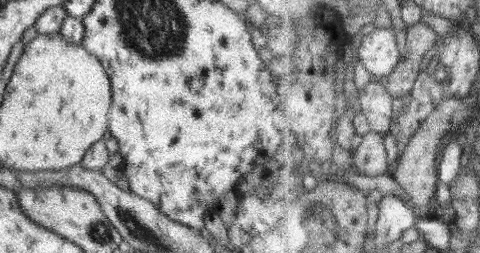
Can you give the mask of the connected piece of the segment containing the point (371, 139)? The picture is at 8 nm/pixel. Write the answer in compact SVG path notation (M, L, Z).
M372 131L364 136L364 140L355 151L356 165L359 166L361 174L371 177L387 173L391 160L389 148L386 142L386 133Z

